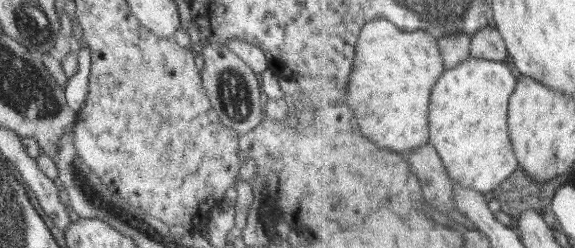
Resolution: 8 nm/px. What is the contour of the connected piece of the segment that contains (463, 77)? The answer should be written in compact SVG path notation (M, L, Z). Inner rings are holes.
M473 56L457 67L449 67L444 76L437 84L435 96L432 98L432 143L439 149L454 178L461 180L465 186L484 193L497 191L522 166L517 148L513 146L510 124L511 100L520 85L520 78L515 76L508 61Z

